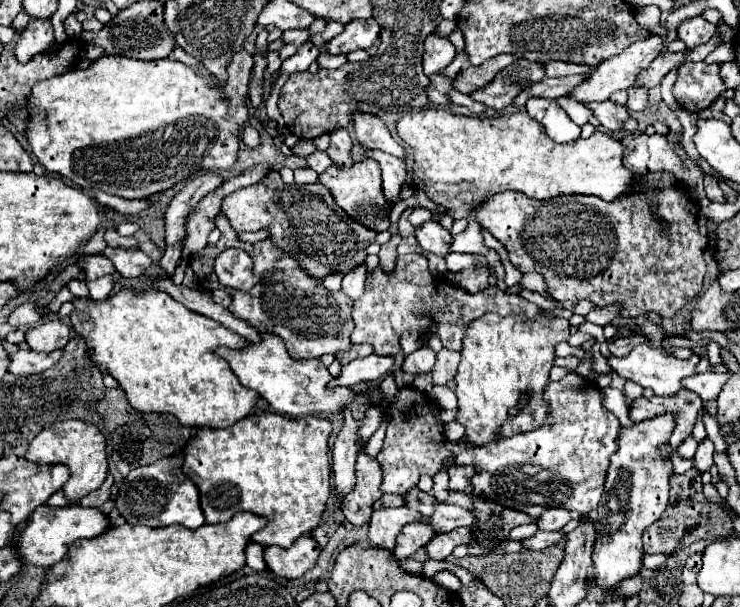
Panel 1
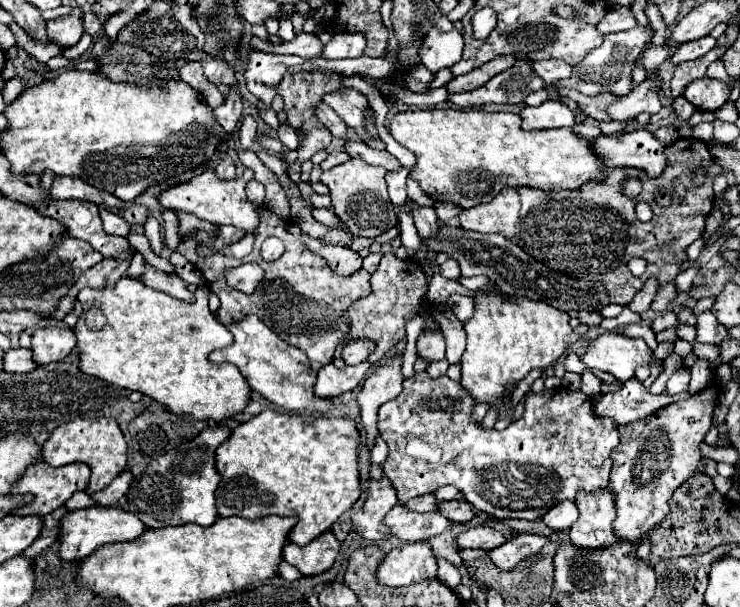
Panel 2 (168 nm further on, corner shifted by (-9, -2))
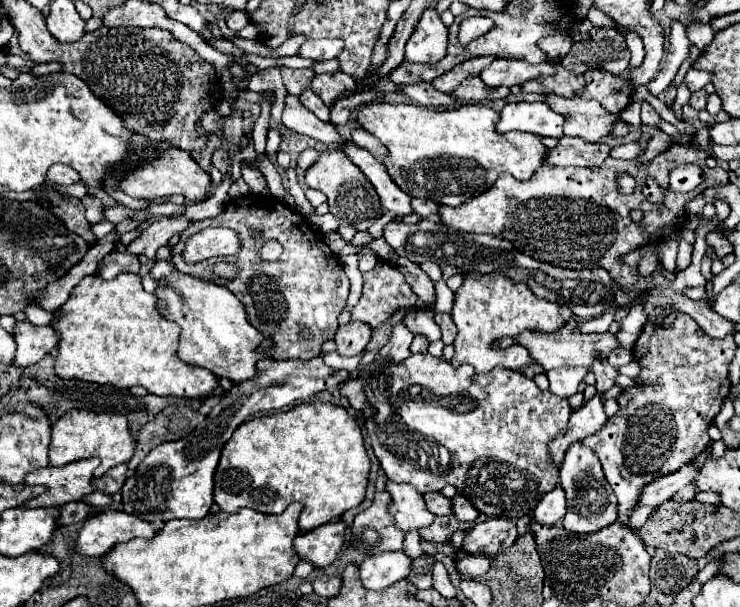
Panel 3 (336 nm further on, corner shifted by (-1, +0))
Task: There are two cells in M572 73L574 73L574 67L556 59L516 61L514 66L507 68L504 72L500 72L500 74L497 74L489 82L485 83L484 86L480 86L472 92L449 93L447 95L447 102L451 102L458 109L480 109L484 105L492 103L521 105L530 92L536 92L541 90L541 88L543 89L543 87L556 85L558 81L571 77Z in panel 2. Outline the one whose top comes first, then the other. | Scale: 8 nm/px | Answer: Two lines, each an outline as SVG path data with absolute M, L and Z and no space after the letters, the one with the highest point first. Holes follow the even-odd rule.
M556 59L532 61L532 70L543 79L544 87L556 85L558 81L566 80L574 73L574 67Z
M516 61L514 66L497 74L472 92L447 95L458 109L480 109L488 104L521 105L531 92L543 89L543 79L532 70L532 61Z

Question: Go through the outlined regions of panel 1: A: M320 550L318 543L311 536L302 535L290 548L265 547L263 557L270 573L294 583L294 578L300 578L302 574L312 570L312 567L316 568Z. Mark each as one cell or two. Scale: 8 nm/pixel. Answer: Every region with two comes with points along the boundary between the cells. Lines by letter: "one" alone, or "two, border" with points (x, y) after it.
A: one

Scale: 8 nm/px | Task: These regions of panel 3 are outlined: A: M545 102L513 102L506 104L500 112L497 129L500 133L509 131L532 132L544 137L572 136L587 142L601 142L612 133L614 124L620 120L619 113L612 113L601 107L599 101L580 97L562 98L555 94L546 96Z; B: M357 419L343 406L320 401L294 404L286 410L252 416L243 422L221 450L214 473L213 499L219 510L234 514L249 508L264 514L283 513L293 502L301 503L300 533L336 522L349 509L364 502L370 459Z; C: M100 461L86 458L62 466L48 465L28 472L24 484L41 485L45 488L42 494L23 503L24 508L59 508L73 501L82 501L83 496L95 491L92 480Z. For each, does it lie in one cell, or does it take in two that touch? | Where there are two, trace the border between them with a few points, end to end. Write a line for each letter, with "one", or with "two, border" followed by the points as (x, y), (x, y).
A: two, border (547, 101), (564, 117), (562, 126), (564, 134)
B: one
C: one

